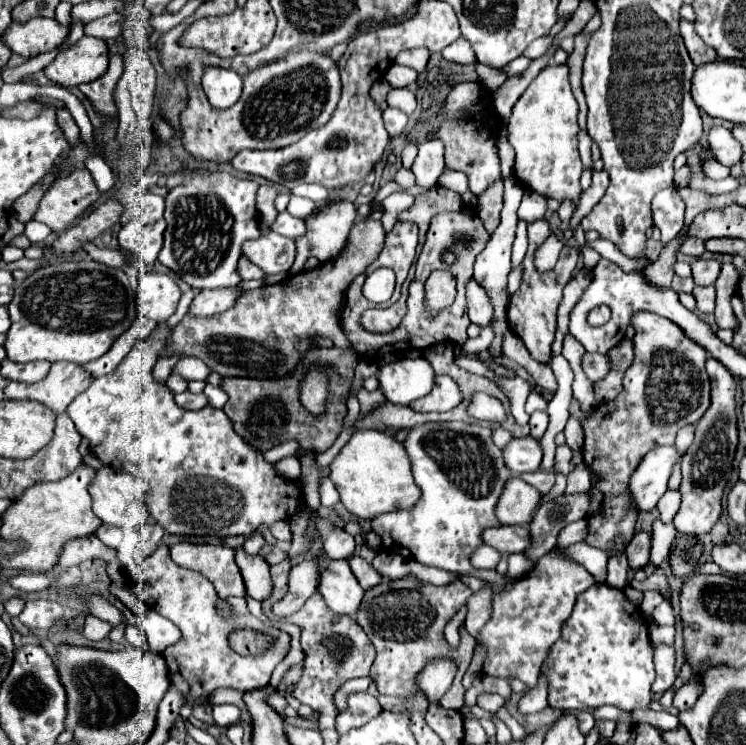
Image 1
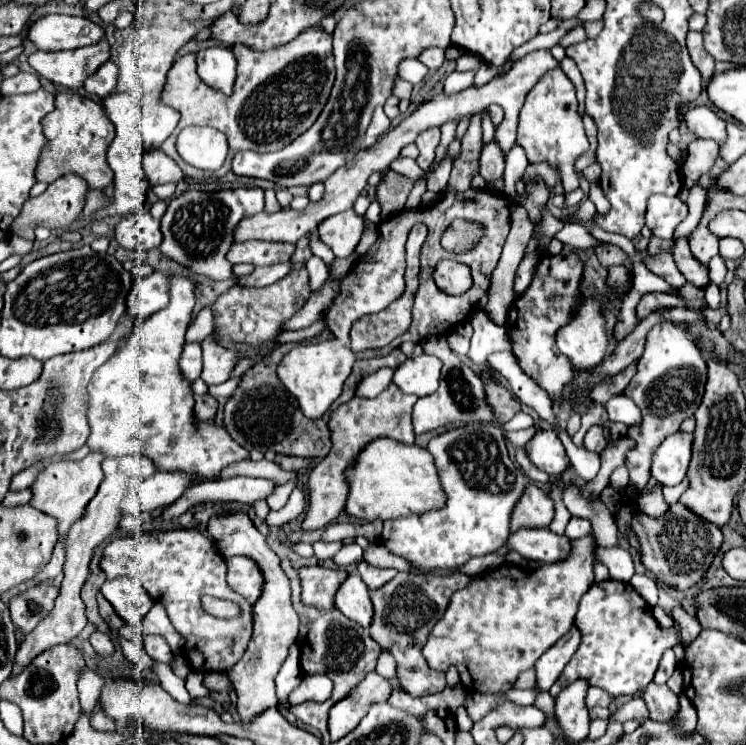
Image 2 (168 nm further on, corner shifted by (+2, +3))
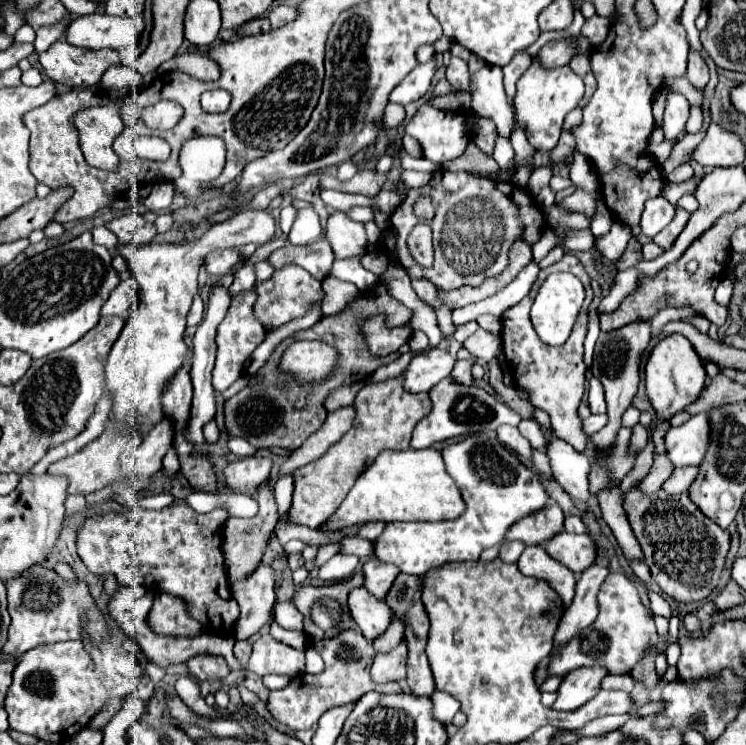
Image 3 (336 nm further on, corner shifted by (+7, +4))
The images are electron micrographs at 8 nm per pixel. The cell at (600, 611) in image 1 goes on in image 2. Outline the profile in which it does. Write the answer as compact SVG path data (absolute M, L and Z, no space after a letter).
M618 580L592 584L592 588L582 596L578 628L582 632L582 644L566 664L558 682L550 688L552 696L578 678L586 678L590 686L608 690L614 698L634 696L652 682L664 650L680 642L676 628L662 628L654 620L650 604L630 588L630 584Z

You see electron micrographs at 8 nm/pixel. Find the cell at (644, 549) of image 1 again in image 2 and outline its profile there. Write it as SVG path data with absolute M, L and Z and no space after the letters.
M680 502L672 504L660 518L652 518L636 510L636 514L632 516L632 528L642 546L642 564L662 584L674 590L688 590L690 586L700 584L724 540L722 530L716 524L698 518Z

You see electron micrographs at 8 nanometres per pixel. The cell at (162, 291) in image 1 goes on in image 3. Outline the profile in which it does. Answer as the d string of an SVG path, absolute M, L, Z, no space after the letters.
M129 277L129 279L121 281L117 285L117 289L109 295L101 313L103 315L125 315L131 309L131 305L135 301L139 301L139 297L141 297L141 287L133 277Z

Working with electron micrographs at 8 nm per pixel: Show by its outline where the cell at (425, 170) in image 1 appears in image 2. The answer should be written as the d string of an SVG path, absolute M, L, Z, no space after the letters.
M430 128L430 130L424 130L422 134L418 134L416 146L420 150L420 156L416 162L420 168L428 168L434 162L438 144L440 144L440 128Z

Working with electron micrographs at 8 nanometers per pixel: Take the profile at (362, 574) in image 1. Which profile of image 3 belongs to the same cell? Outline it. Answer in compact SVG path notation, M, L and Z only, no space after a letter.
M371 557L363 565L363 587L377 599L385 599L385 593L391 589L399 569L395 565L385 565L377 557Z

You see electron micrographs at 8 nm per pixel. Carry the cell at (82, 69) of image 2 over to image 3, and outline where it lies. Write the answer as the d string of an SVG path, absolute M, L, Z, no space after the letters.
M55 41L47 51L39 53L39 63L51 81L85 89L97 85L101 73L119 63L119 53L113 49L81 49L65 41Z

